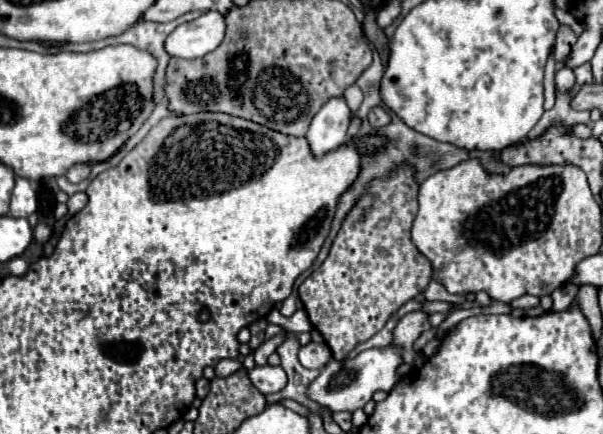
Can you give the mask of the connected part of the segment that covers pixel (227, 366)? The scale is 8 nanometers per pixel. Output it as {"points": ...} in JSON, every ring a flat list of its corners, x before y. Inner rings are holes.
{"points":[[223,359,223,361,219,361,217,367,215,367,215,375,217,375,217,377,229,377,231,373,235,373,235,371,241,369,241,367,243,367,243,363,241,363,239,359]]}

